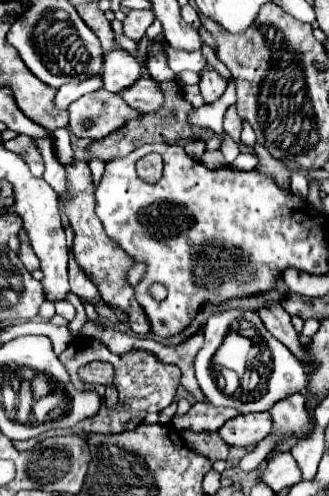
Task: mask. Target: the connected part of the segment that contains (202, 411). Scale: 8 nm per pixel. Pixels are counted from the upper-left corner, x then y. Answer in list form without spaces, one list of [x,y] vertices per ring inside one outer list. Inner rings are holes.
[[[209,401],[207,403],[195,403],[187,415],[175,417],[177,429],[189,429],[193,433],[217,433],[225,421],[235,417],[235,409],[215,407]]]

